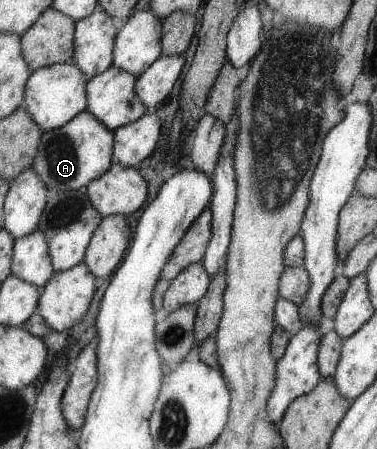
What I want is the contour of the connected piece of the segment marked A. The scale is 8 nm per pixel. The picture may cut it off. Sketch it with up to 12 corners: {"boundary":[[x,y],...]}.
{"boundary":[[86,110],[47,131],[34,167],[50,193],[86,189],[115,131]]}

